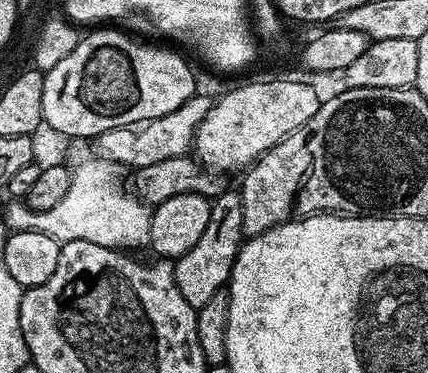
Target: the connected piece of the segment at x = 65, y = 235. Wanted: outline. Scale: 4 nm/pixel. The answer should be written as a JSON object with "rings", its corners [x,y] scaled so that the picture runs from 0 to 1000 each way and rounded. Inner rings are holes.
{"rings":[[[241,416],[178,418],[164,429],[168,485],[164,509],[126,563],[98,574],[98,617],[129,643],[199,643],[229,660],[273,670],[308,670],[315,654],[336,654],[350,627],[348,550],[325,525],[294,509],[294,493],[280,485],[285,450],[273,432]]]}

